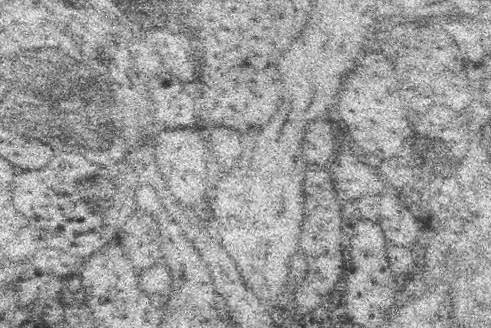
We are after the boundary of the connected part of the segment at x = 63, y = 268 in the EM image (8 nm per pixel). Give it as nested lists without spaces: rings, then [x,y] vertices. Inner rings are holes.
[[[44,245],[38,248],[32,255],[33,264],[39,269],[39,274],[48,275],[55,273],[56,275],[65,274],[72,276],[81,256],[70,253],[54,246]]]

